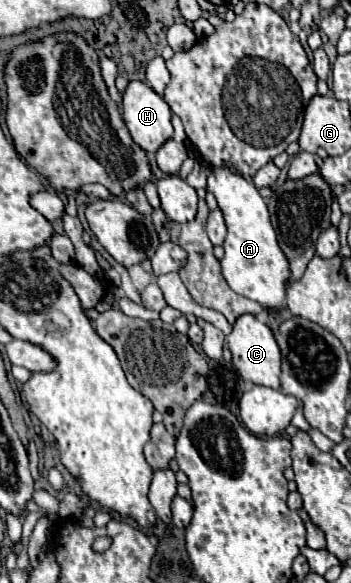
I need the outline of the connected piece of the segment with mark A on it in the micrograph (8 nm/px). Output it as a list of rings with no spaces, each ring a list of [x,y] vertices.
[[[228,165],[212,167],[208,175],[208,191],[216,197],[228,227],[228,235],[224,241],[226,255],[220,261],[224,279],[236,293],[254,299],[264,307],[280,311],[286,297],[286,281],[290,277],[290,269],[282,249],[278,247],[278,239],[270,225],[270,213],[264,199],[260,197],[254,183],[248,183]]]

